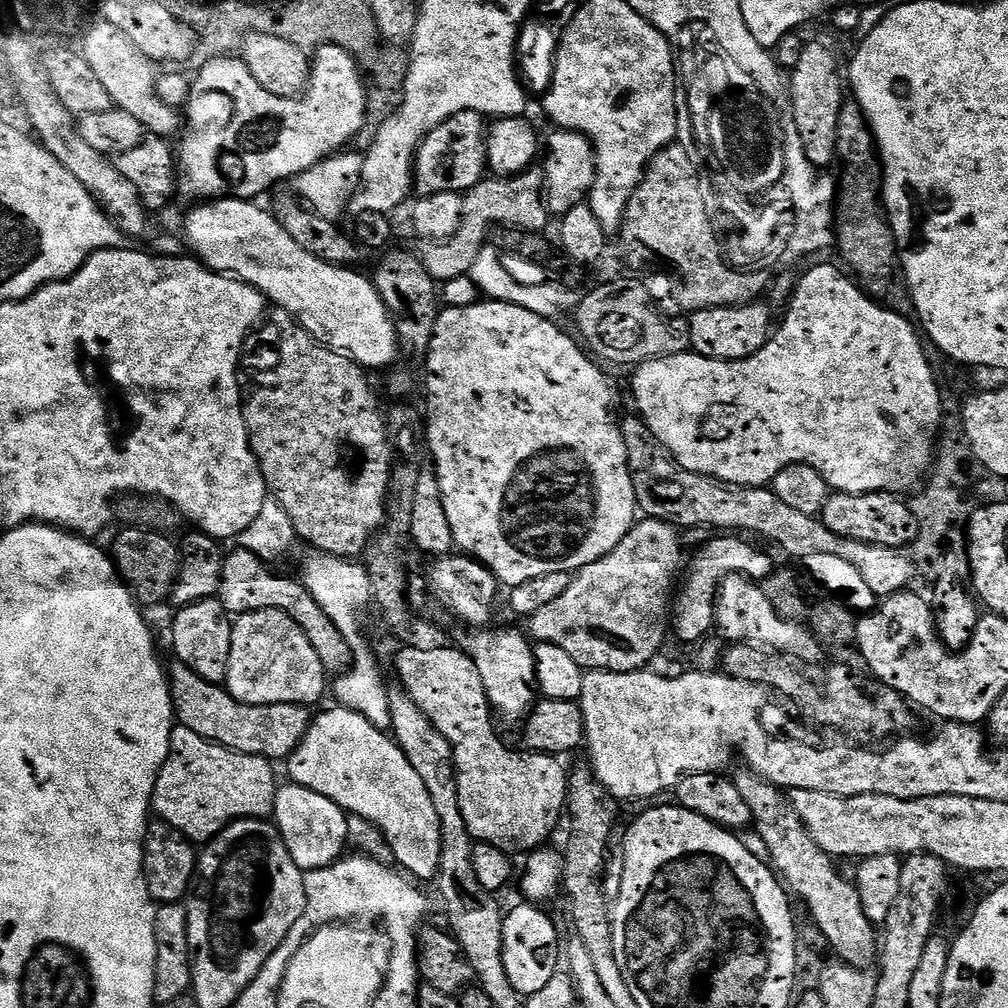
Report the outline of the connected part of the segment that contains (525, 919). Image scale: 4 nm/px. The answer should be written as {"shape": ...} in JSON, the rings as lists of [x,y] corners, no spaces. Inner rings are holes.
{"shape":[[[520,902],[512,913],[509,911],[505,915],[502,950],[506,978],[510,978],[510,986],[514,986],[514,990],[525,998],[542,990],[542,986],[558,974],[559,968],[556,967],[562,964],[562,937],[555,932],[547,911],[528,902]]]}

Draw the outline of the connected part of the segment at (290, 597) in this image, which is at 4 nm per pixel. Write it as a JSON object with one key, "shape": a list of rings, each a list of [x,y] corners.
{"shape":[[[238,546],[234,551],[229,551],[224,559],[223,580],[218,593],[224,611],[238,618],[246,613],[261,612],[264,609],[277,609],[287,614],[306,634],[310,646],[314,647],[314,652],[322,663],[325,675],[332,678],[345,675],[355,663],[353,652],[345,636],[338,632],[334,622],[331,622],[326,612],[318,606],[318,602],[314,601],[313,595],[306,590],[299,579],[272,574],[267,566],[269,567],[261,557],[245,548]]]}

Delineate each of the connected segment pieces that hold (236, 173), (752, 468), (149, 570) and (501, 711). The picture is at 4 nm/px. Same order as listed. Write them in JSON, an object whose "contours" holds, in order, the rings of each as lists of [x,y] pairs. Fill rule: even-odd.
{"contours":[[[[328,45],[323,49],[322,54],[328,59],[328,64],[324,60],[315,61],[314,71],[311,73],[308,87],[306,91],[296,98],[285,98],[283,96],[275,96],[270,94],[257,80],[253,79],[248,72],[248,68],[243,61],[237,60],[235,56],[222,56],[214,58],[203,68],[195,73],[192,81],[192,93],[188,96],[186,105],[186,127],[182,132],[182,139],[178,144],[178,192],[182,197],[188,200],[196,200],[192,202],[211,202],[217,198],[260,198],[264,191],[271,184],[276,184],[279,180],[291,181],[297,176],[301,176],[304,172],[308,172],[311,168],[315,168],[317,164],[323,164],[333,154],[339,153],[341,150],[347,149],[348,144],[360,131],[364,128],[364,118],[369,115],[368,93],[366,91],[365,81],[362,79],[362,72],[357,65],[357,61],[346,50],[336,45]]],[[[820,264],[798,280],[787,305],[788,314],[780,329],[777,332],[775,329],[764,348],[750,358],[711,360],[695,354],[662,356],[655,360],[645,360],[633,371],[636,372],[632,376],[632,396],[636,399],[637,408],[635,411],[644,421],[652,439],[681,468],[698,476],[710,476],[713,480],[729,486],[761,490],[767,489],[785,468],[797,466],[813,468],[828,483],[829,489],[845,496],[870,496],[875,492],[905,494],[904,492],[910,491],[911,488],[921,487],[937,455],[940,423],[943,422],[944,416],[940,397],[941,385],[931,372],[930,362],[926,362],[925,355],[922,354],[917,325],[913,321],[912,325],[906,317],[883,308],[880,305],[883,303],[877,302],[856,283],[855,279],[841,272],[832,264]]],[[[146,528],[123,529],[110,547],[112,563],[116,566],[119,579],[132,589],[133,596],[141,605],[160,604],[172,595],[176,575],[180,572],[180,549],[171,535],[163,532],[149,532]]],[[[480,634],[472,636],[466,645],[466,651],[475,662],[478,674],[482,678],[482,686],[488,695],[489,705],[495,715],[500,716],[508,724],[519,725],[527,721],[531,711],[538,703],[538,674],[536,673],[536,654],[533,645],[527,644],[516,634]]]]}

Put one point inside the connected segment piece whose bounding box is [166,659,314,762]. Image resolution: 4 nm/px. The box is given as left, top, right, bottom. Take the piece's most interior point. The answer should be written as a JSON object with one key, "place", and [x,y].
{"place":[274,731]}

